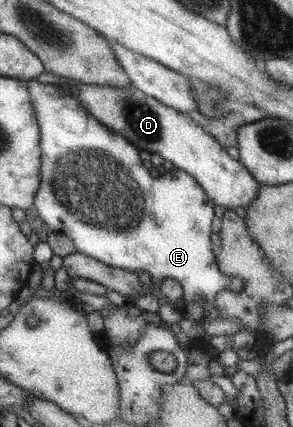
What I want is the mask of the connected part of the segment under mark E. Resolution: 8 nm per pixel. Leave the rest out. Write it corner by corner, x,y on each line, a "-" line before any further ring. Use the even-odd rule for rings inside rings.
34,78
27,81
27,89
40,131
40,185
34,194
33,206
38,217
53,232
68,237
76,252
93,257
104,265
129,272
146,271
152,283
150,294
158,299
158,304
168,304
178,311
190,303
197,303
202,308
199,303
201,298
212,305
216,291
241,290
238,278
233,275
224,277
216,269
209,238
214,203
192,176
182,170
172,170
165,171
163,178
152,177
142,167
139,148
134,147
124,135
100,124
68,90
55,84
38,83
-
162,278
176,279
182,285
180,300
175,303
165,301
157,291

